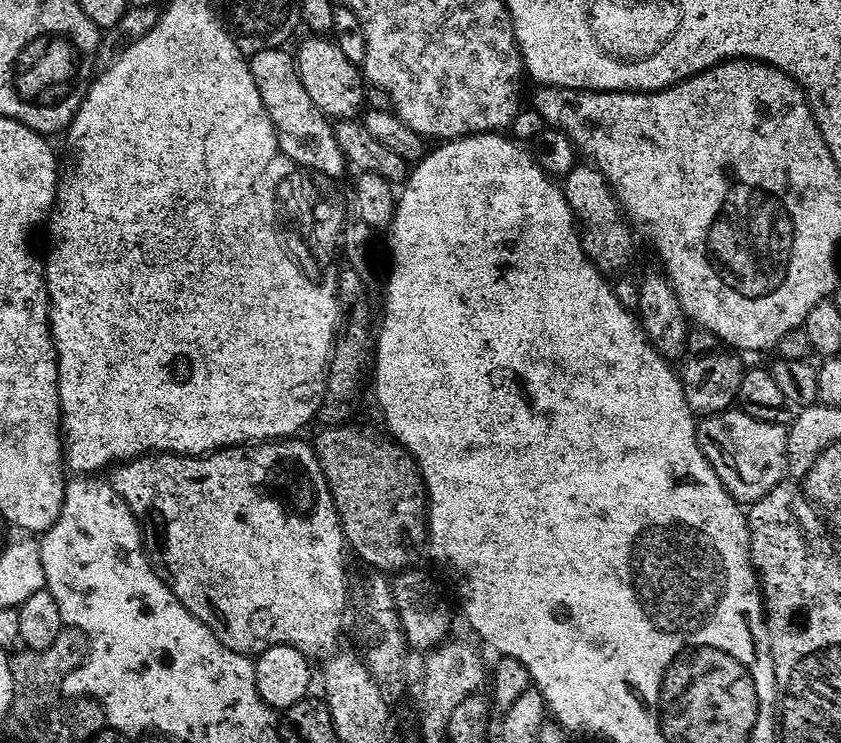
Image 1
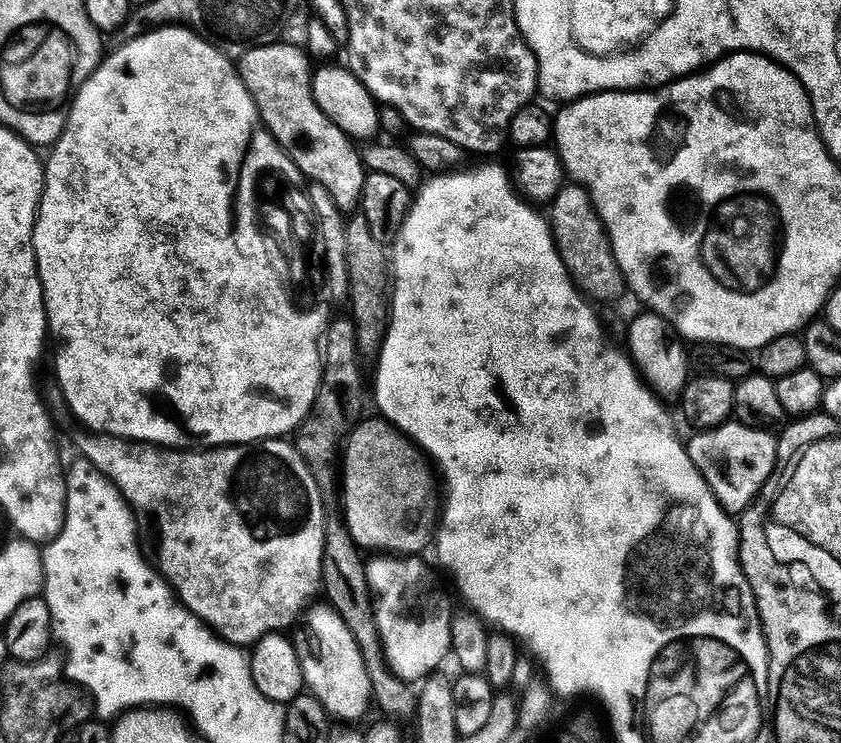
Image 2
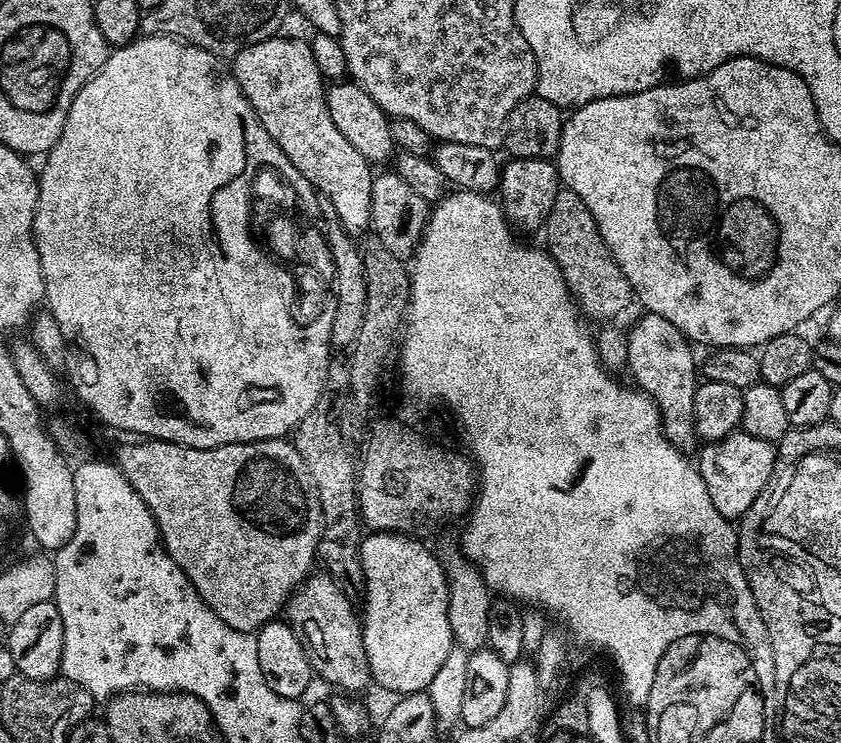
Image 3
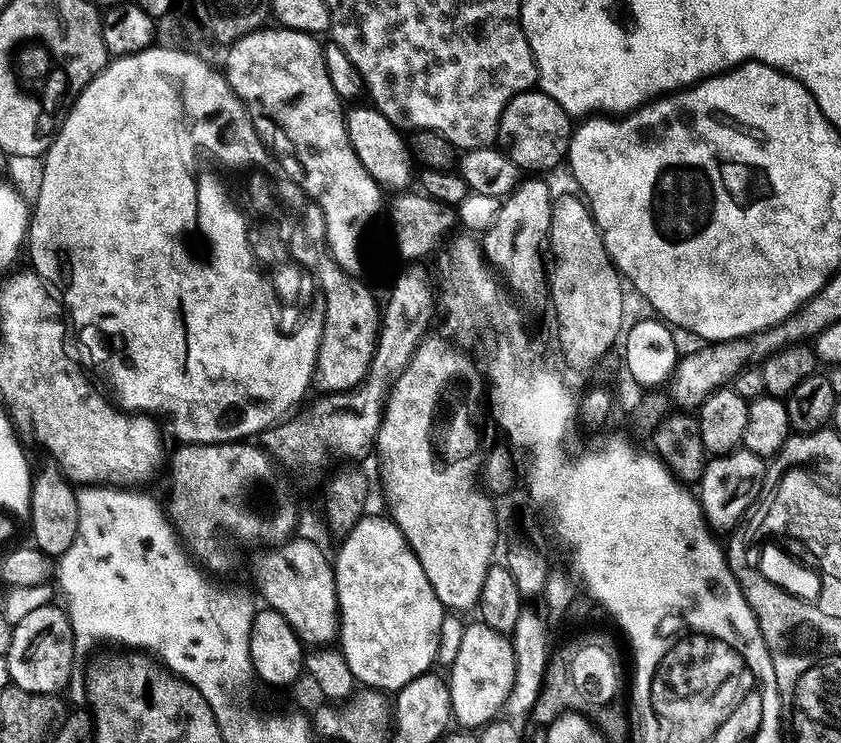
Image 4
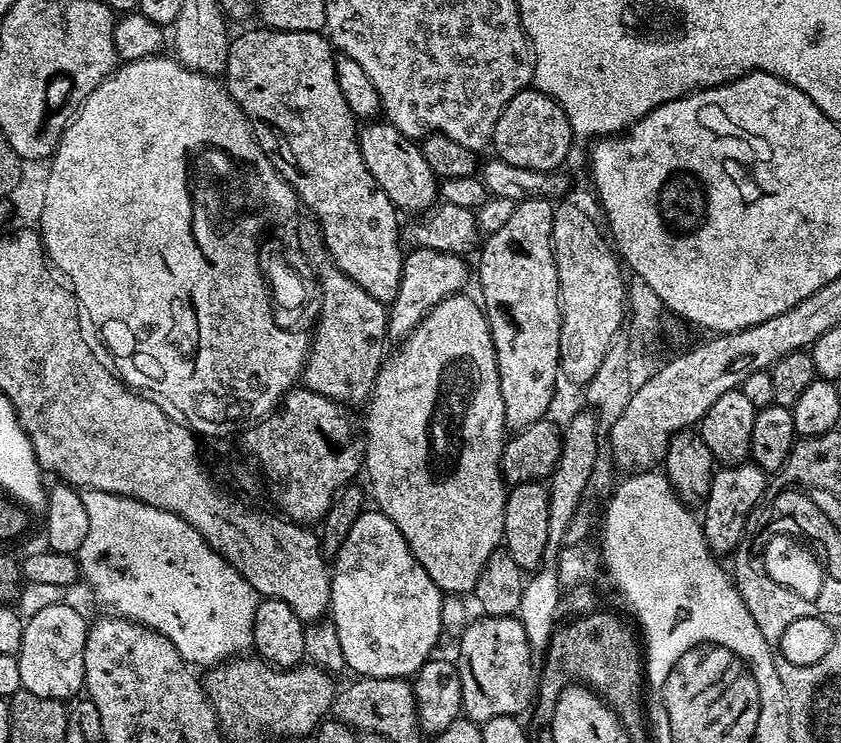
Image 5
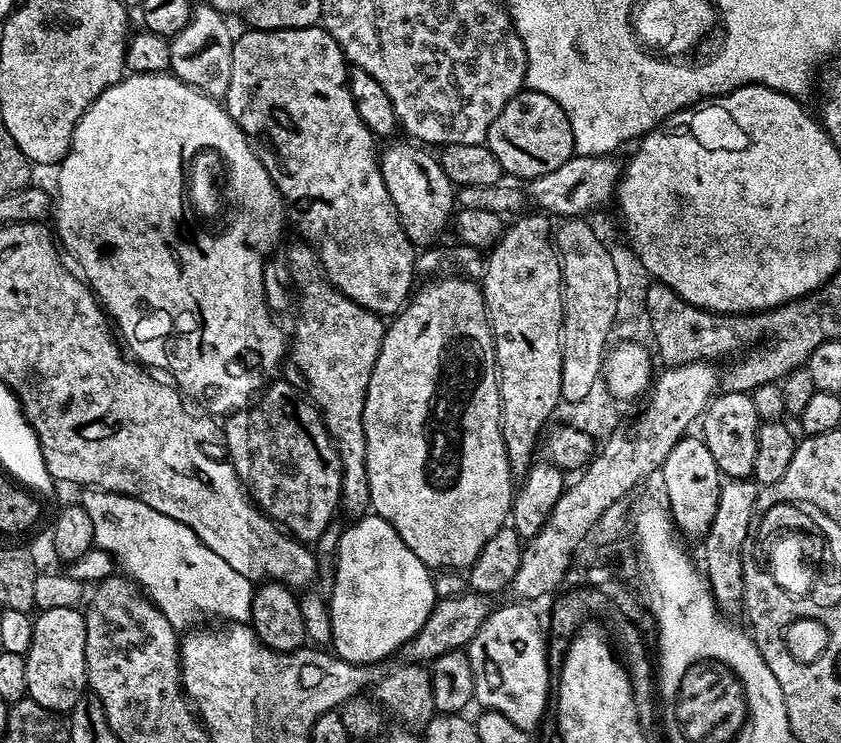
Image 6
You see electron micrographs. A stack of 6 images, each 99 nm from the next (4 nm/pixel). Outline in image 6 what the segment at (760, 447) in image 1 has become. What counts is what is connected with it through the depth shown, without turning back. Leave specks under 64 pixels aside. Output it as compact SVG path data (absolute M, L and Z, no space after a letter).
M749 478L746 480L728 480L721 483L720 497L718 498L718 510L714 510L714 522L710 526L710 530L704 536L702 541L702 547L704 547L704 564L702 560L702 568L706 573L706 579L708 581L708 587L712 589L712 596L716 599L716 606L720 609L721 613L729 614L728 612L740 612L744 603L744 579L742 578L742 546L746 542L746 534L750 530L750 522L753 520L753 516L756 512L756 493L758 491L758 485L755 480Z

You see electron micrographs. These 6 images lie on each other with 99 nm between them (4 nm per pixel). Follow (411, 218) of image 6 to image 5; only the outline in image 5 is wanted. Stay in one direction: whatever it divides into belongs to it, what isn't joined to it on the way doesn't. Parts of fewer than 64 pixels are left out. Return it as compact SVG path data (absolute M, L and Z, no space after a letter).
M387 122L365 123L358 135L366 170L370 170L377 186L397 210L424 214L437 203L438 179L427 165L421 145L413 137L402 134L402 130Z

